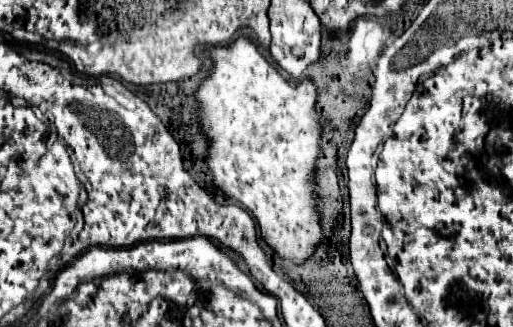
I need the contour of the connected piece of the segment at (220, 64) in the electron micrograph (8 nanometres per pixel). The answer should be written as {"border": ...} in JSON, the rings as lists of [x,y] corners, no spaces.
{"border":[[[237,37],[227,47],[209,47],[207,51],[211,57],[211,69],[195,91],[195,99],[199,101],[197,121],[209,137],[205,163],[213,175],[213,183],[229,199],[239,201],[253,213],[263,241],[275,251],[277,257],[303,265],[323,239],[321,213],[317,209],[319,191],[315,183],[315,161],[321,153],[323,135],[321,117],[315,111],[317,87],[309,77],[299,83],[289,83],[283,79],[249,37]]]}

